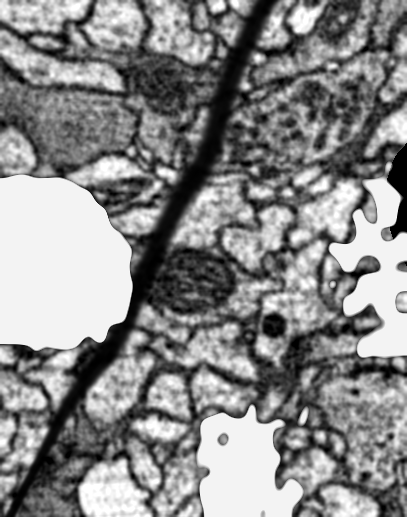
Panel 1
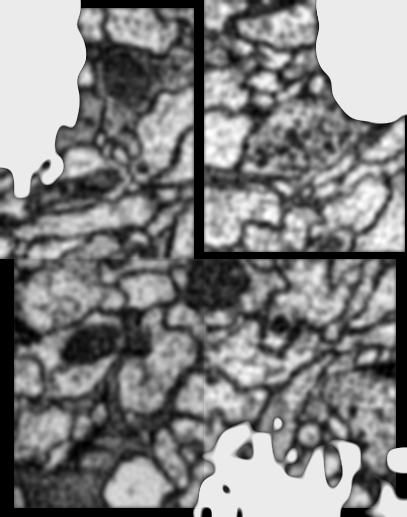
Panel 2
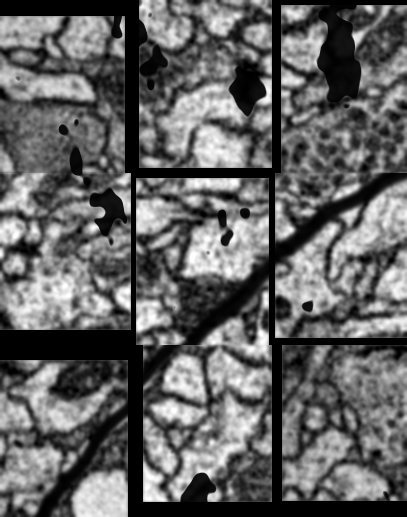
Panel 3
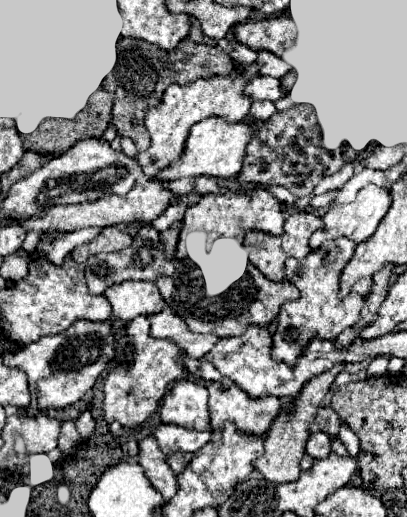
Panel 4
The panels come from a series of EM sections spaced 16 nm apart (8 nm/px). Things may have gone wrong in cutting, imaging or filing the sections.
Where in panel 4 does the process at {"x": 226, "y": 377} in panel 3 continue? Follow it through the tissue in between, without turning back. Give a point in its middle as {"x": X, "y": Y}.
{"x": 227, "y": 403}

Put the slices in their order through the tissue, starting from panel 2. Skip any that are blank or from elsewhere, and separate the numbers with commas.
2, 4, 3, 1

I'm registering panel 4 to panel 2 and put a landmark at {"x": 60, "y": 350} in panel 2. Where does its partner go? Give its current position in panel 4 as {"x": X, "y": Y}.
{"x": 46, "y": 359}

